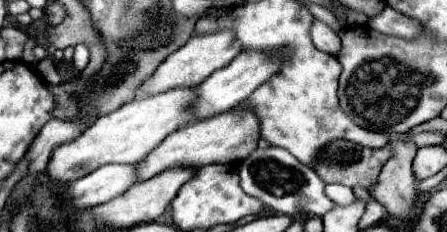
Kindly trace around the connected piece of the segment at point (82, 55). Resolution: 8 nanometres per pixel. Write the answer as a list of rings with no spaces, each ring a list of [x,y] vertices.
[[[78,44],[74,50],[76,50],[76,52],[74,52],[74,66],[76,66],[76,70],[80,70],[80,72],[82,72],[82,70],[88,66],[90,50],[88,50],[88,46],[86,46],[86,44]]]

